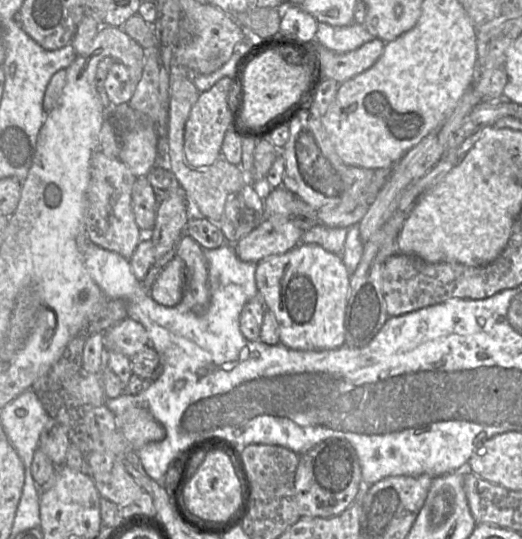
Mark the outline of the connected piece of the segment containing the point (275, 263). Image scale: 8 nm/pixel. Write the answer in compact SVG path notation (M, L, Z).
M301 243L288 253L258 263L259 298L276 318L280 343L302 351L336 349L345 345L344 321L350 279L342 257L318 244Z

